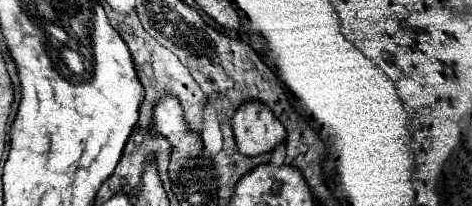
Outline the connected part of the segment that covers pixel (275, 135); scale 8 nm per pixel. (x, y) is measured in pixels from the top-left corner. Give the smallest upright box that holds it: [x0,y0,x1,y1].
[232,101,284,155]

